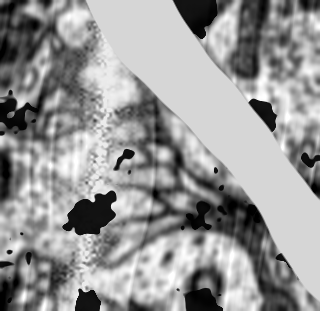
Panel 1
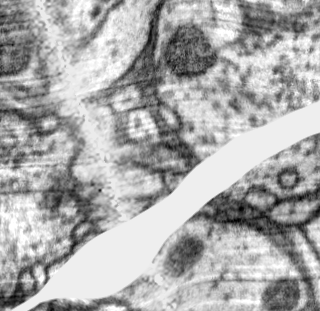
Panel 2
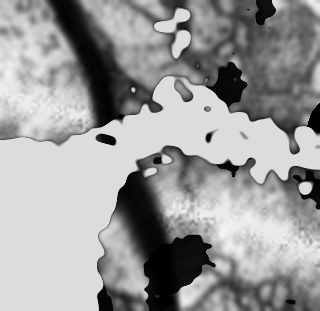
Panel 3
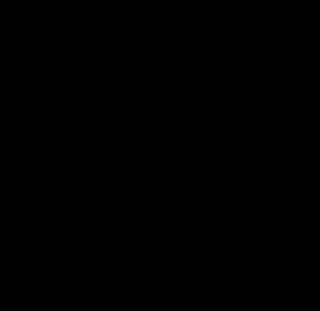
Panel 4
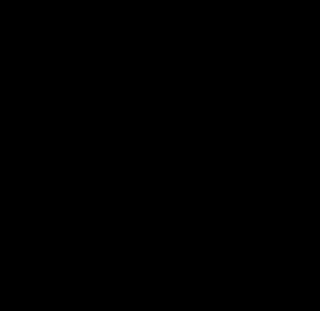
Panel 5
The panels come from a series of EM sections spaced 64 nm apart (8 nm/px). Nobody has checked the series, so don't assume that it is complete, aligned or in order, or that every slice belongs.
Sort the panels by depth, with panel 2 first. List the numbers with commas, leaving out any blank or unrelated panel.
2, 3, 1

